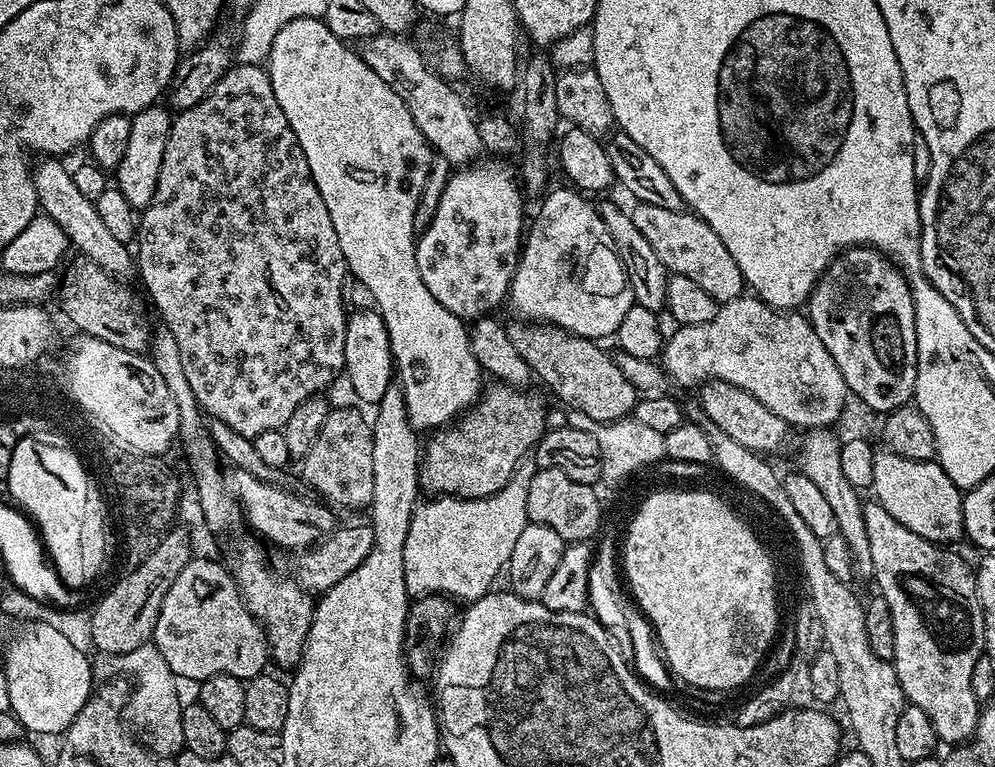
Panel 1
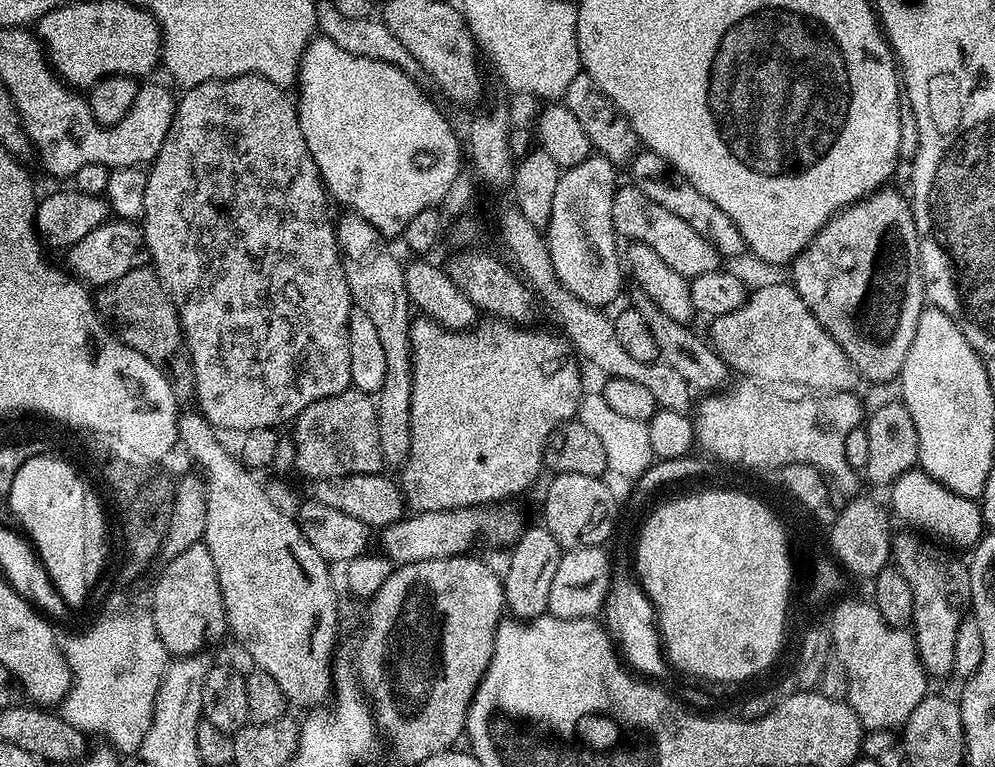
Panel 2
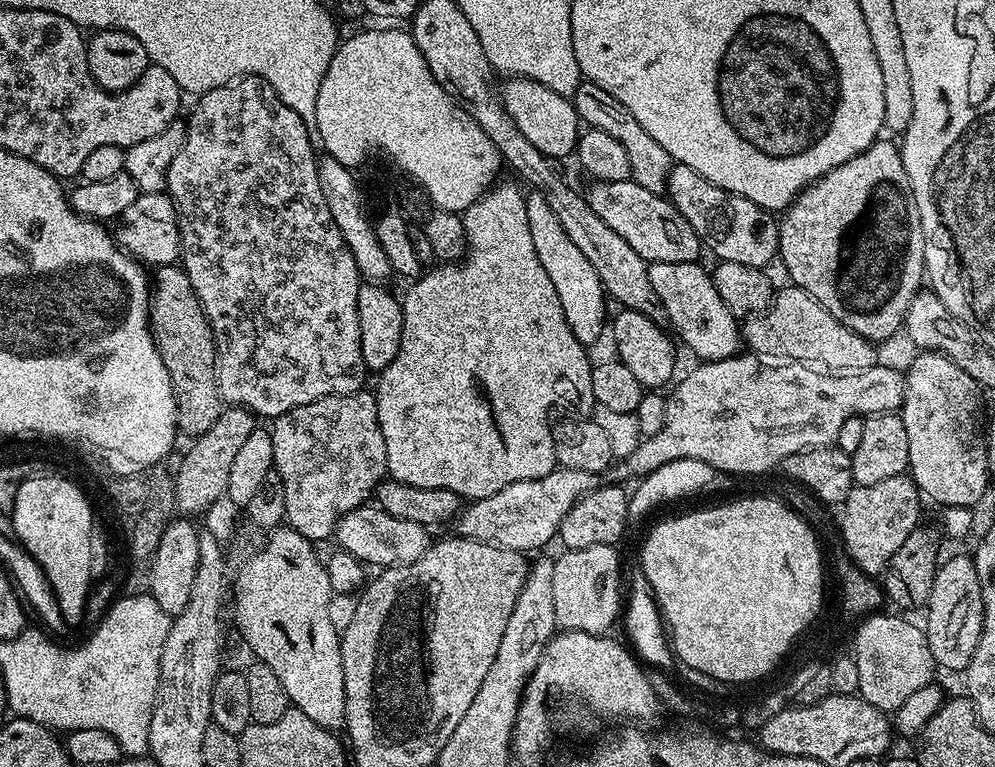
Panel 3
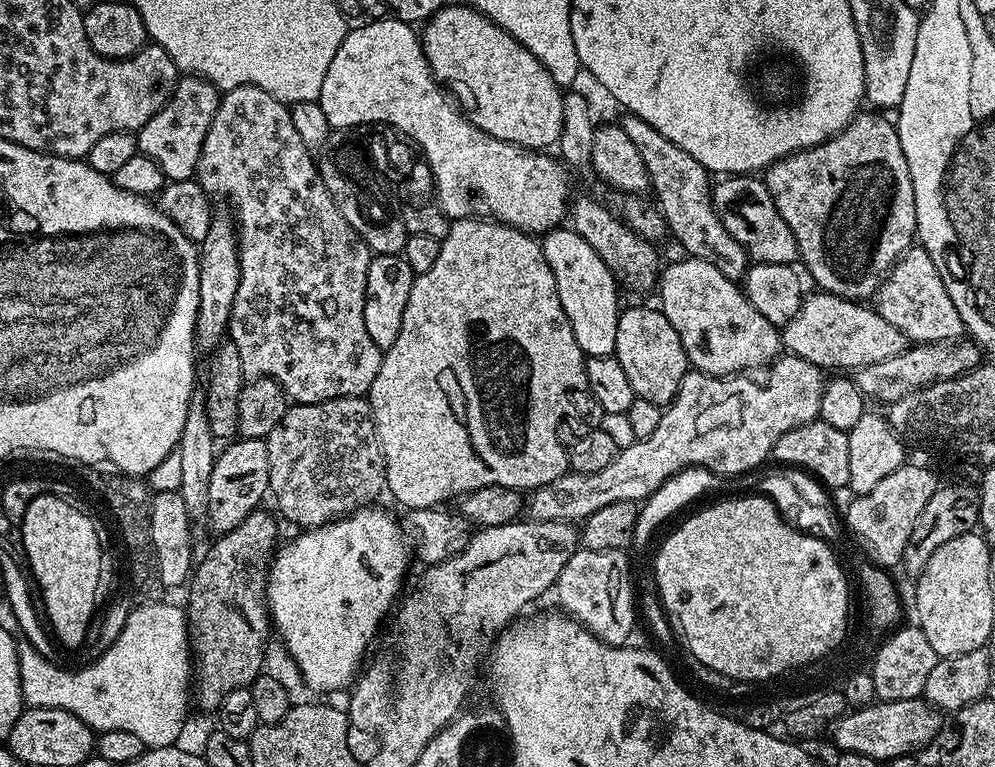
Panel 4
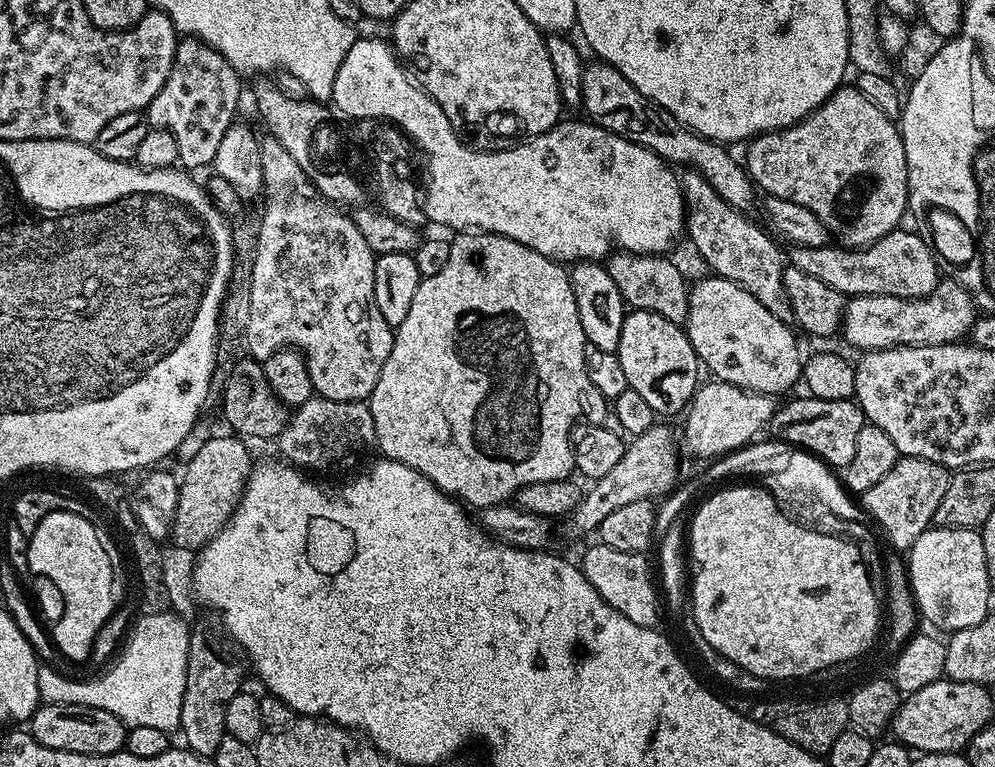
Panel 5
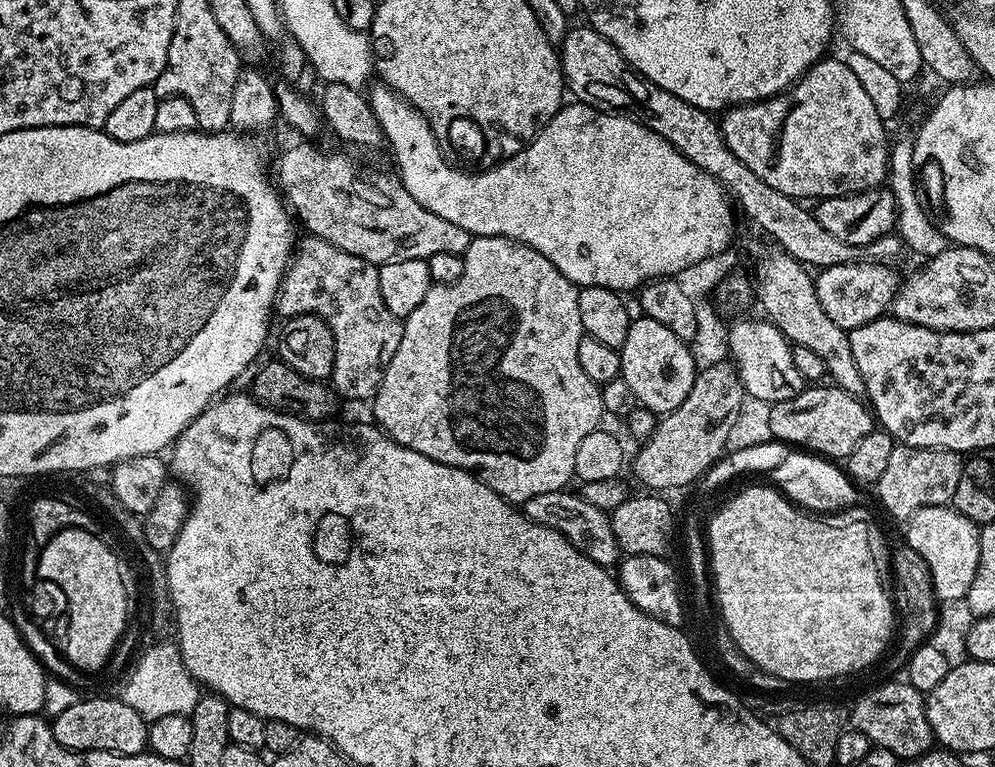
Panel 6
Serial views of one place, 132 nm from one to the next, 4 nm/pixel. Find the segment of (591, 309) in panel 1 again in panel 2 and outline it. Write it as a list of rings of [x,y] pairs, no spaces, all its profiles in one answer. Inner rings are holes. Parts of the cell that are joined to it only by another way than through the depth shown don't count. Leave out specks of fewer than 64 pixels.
[[[599,154],[587,156],[578,166],[561,171],[558,190],[554,190],[554,210],[550,210],[550,222],[546,229],[548,249],[552,261],[557,266],[556,273],[582,302],[591,308],[603,309],[620,292],[626,272],[623,267],[612,268],[622,260],[621,249],[616,249],[617,237],[608,236],[568,236],[568,232],[608,232],[612,227],[612,199],[618,190],[616,184],[618,168],[606,157]],[[569,215],[569,216],[568,216]],[[605,264],[608,268],[596,268]]]

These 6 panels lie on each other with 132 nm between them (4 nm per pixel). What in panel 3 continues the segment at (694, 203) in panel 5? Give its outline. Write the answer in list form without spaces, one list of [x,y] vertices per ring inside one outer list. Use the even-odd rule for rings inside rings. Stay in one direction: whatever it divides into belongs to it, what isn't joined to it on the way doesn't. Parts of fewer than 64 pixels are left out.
[[[583,81],[576,88],[576,92],[572,97],[576,115],[585,125],[602,129],[611,141],[615,142],[616,140],[623,146],[633,183],[639,185],[641,189],[663,193],[667,187],[670,169],[674,164],[672,157],[668,155],[666,150],[662,149],[662,146],[658,145],[654,138],[651,138],[650,134],[647,134],[632,114],[606,101],[597,93],[592,94],[592,92],[594,93],[594,86],[588,81]]]

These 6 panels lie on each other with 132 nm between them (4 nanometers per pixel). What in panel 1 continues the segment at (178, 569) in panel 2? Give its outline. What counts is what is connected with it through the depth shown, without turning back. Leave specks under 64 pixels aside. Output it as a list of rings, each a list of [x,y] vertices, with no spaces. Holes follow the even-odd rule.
[[[193,558],[189,560],[186,566],[182,566],[182,574],[178,574],[178,578],[174,578],[174,586],[170,586],[170,590],[166,590],[166,598],[162,602],[162,610],[158,614],[156,629],[152,631],[152,640],[155,643],[156,649],[162,654],[162,658],[166,658],[166,666],[170,666],[170,670],[181,681],[196,680],[195,682],[202,682],[214,674],[230,674],[234,678],[247,682],[255,678],[255,676],[261,675],[267,669],[264,667],[270,664],[268,638],[264,634],[264,627],[254,619],[250,614],[250,610],[244,604],[244,600],[240,596],[240,587],[236,585],[236,579],[232,577],[231,571],[225,565],[223,568],[216,560]]]

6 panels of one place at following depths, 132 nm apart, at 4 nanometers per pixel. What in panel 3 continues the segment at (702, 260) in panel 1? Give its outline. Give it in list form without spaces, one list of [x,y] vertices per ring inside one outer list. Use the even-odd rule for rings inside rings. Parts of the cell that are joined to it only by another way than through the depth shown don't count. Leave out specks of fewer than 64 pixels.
[[[596,182],[586,192],[590,210],[616,231],[632,249],[649,264],[658,262],[697,263],[701,259],[702,243],[698,234],[691,228],[686,218],[661,193],[641,189],[633,182],[612,184],[613,182]]]

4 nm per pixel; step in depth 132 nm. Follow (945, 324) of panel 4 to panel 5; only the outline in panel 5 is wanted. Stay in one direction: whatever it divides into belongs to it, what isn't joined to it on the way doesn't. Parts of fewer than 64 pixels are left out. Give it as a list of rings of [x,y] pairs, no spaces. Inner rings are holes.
[[[897,230],[886,234],[859,250],[839,246],[822,248],[796,246],[791,249],[790,264],[791,267],[802,270],[802,274],[810,274],[810,278],[826,282],[826,286],[838,290],[846,298],[897,296],[903,300],[920,300],[923,296],[929,296],[936,288],[938,260],[929,241],[919,231],[916,231],[917,233],[904,231]]]

